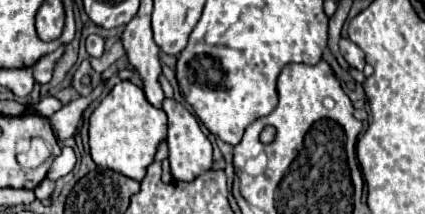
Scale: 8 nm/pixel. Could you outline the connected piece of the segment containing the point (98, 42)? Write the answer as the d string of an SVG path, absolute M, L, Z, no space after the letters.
M89 35L87 37L87 53L91 57L101 57L103 55L103 47L105 47L105 41L99 35Z

